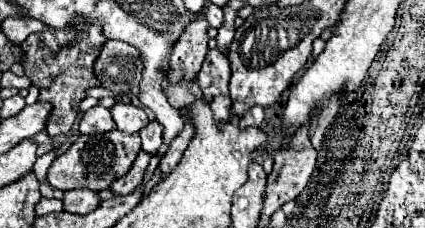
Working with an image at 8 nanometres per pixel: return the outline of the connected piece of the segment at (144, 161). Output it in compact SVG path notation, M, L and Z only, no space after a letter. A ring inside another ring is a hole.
M140 151L138 153L138 161L134 161L134 169L130 169L130 173L126 173L126 177L120 177L118 181L114 181L114 185L110 185L110 189L114 191L114 195L132 193L140 185L142 177L144 177L144 171L146 171L146 167L150 163L150 159L152 159L150 153Z

